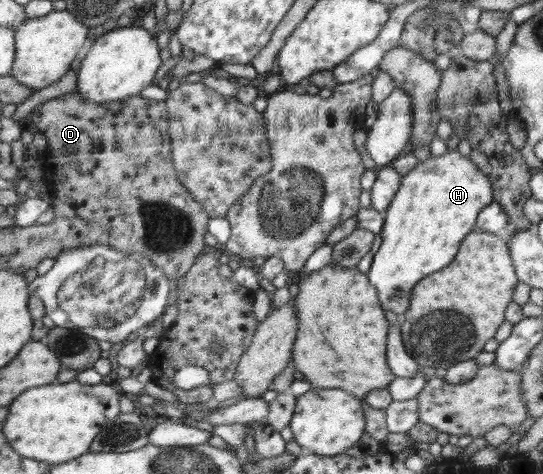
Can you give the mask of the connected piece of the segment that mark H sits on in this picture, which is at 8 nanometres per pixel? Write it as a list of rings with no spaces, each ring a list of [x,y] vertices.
[[[448,149],[447,153],[420,161],[417,167],[413,167],[404,175],[394,199],[385,211],[385,222],[380,232],[381,247],[375,253],[373,264],[367,274],[369,280],[377,287],[378,299],[383,301],[383,309],[393,311],[402,318],[410,307],[415,285],[433,271],[447,267],[455,259],[459,245],[473,231],[479,212],[493,201],[494,187],[490,178],[485,177],[469,159],[465,159],[465,156],[455,149]]]

